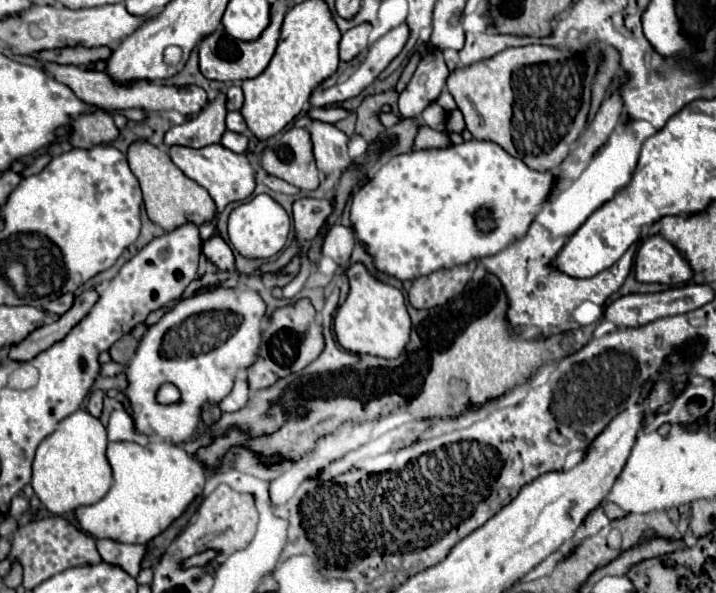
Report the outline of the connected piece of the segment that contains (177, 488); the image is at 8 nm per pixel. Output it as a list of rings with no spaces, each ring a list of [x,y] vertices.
[[[152,440],[148,446],[136,442],[108,442],[108,464],[114,484],[108,494],[90,506],[76,508],[80,528],[92,538],[110,538],[120,544],[146,544],[166,530],[202,492],[206,472],[180,446]]]

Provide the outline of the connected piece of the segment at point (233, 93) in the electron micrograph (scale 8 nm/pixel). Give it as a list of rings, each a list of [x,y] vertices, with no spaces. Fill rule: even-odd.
[[[230,86],[226,90],[226,96],[228,96],[228,110],[240,110],[242,108],[244,94],[242,94],[240,86]]]

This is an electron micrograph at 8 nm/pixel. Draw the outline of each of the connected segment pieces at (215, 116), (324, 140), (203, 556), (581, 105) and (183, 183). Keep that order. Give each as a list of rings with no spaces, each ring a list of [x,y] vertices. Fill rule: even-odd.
[[[218,92],[208,104],[190,120],[172,126],[166,132],[166,146],[190,146],[190,148],[202,148],[214,142],[220,142],[222,134],[226,132],[226,96],[224,92]]]
[[[312,120],[308,132],[312,138],[316,164],[324,174],[346,170],[352,164],[352,158],[348,156],[348,136],[334,124]]]
[[[212,548],[204,550],[204,552],[200,552],[200,554],[194,554],[194,556],[190,556],[188,560],[182,560],[182,562],[180,562],[180,566],[182,566],[182,568],[190,568],[190,566],[204,566],[208,560],[212,560]]]
[[[528,44],[452,70],[446,86],[474,138],[496,142],[528,168],[544,172],[562,164],[570,146],[586,128],[592,82],[600,60],[602,54],[596,48],[586,48],[570,56],[562,48]],[[586,56],[592,56],[592,60]]]
[[[136,140],[128,146],[126,156],[128,156],[130,170],[134,172],[134,176],[140,182],[146,214],[152,222],[156,222],[166,232],[170,232],[184,222],[194,222],[194,224],[202,226],[206,220],[212,218],[212,198],[208,196],[208,192],[204,188],[200,188],[200,184],[196,184],[194,180],[188,180],[180,172],[180,168],[176,168],[172,164],[172,160],[164,148],[152,146],[146,140]]]

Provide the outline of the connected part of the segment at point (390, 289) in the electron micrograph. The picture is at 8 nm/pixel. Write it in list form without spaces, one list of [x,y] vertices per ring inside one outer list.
[[[362,264],[340,266],[338,274],[340,270],[344,270],[350,280],[348,298],[342,304],[342,308],[338,308],[336,318],[334,318],[334,334],[340,346],[354,354],[372,354],[380,358],[400,356],[412,332],[410,316],[404,304],[404,294],[398,288],[374,278]]]

